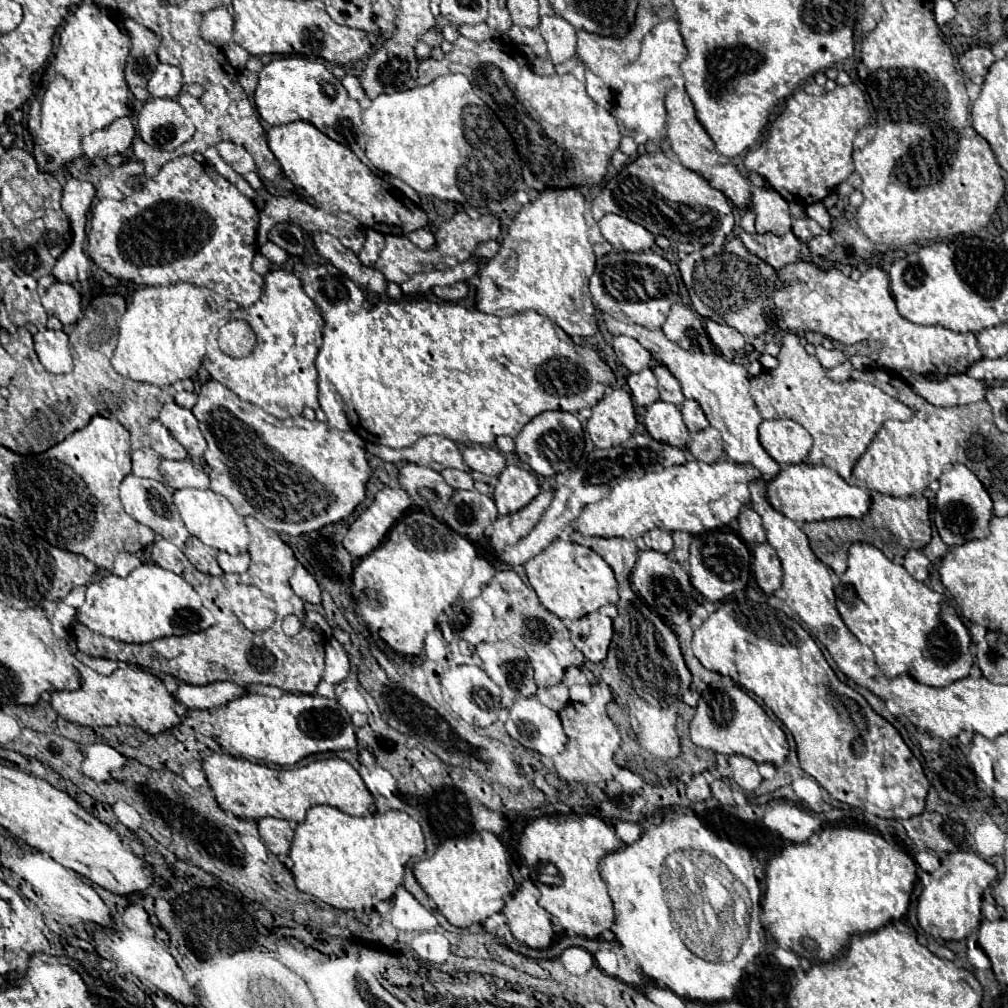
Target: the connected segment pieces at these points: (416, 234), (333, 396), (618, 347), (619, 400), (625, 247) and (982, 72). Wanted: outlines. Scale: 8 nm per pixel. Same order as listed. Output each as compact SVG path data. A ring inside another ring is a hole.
M427 229L411 231L411 233L407 235L407 239L409 239L411 243L415 243L419 249L431 249L431 247L435 245L435 237L433 237L433 233L427 231Z
M325 375L319 377L319 403L321 403L321 409L327 415L327 421L331 423L331 427L335 427L339 431L349 429L347 417L343 413L343 403Z
M617 335L613 339L613 351L617 353L619 361L631 373L637 373L637 371L645 369L651 363L651 353L637 339L631 339L631 337L625 337L625 335Z
M611 389L591 409L587 431L599 449L615 447L627 441L637 427L633 399L625 389Z
M605 215L599 229L617 251L647 251L655 244L653 233L621 215Z
M973 47L967 53L963 53L963 57L959 59L959 65L961 65L965 77L969 77L973 83L981 85L989 67L993 65L993 61L995 61L995 57L989 47Z

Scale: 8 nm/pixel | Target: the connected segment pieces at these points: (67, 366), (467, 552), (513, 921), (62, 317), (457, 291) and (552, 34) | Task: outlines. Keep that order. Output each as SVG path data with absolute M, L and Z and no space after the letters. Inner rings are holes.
M43 329L33 339L39 361L49 373L69 373L73 369L69 339L63 331Z
M423 511L411 513L411 537L407 529L409 525L399 521L375 551L361 557L353 571L353 599L357 615L369 629L377 631L389 647L403 655L419 655L425 647L425 635L437 627L437 617L457 601L465 581L471 577L471 563L477 553L469 539Z
M525 881L505 903L503 915L520 944L529 945L531 949L545 949L554 942L555 933L547 911L537 901L539 889L531 881Z
M53 283L41 297L41 303L49 315L55 315L65 327L77 323L81 315L81 295L69 283Z
M461 281L461 283L449 285L449 287L435 287L433 293L439 299L445 299L445 301L459 301L459 299L463 299L469 293L469 287L467 287L467 283Z
M551 15L551 17L541 17L541 25L539 31L547 43L549 49L549 57L555 65L565 63L575 59L575 47L577 47L577 31L571 23L567 23L563 17L559 15Z

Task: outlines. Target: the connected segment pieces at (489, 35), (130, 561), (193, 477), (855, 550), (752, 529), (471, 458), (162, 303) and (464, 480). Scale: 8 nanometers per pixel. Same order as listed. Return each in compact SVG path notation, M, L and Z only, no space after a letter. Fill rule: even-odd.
M479 23L479 25L461 25L459 27L459 33L467 39L473 39L473 41L487 41L487 39L497 39L501 35L493 33L487 23Z
M119 553L117 559L115 559L115 567L113 567L113 573L119 575L119 577L127 577L133 569L137 569L141 565L141 561L131 555L131 553Z
M161 459L159 473L163 475L163 483L171 489L185 489L185 487L195 487L195 489L209 489L209 475L197 467L191 459L183 461L169 461Z
M857 543L849 551L849 567L839 577L839 585L835 587L837 609L849 631L871 651L875 653L875 661L887 679L895 679L901 673L911 675L915 681L929 687L947 687L969 675L973 665L971 643L969 637L959 637L949 631L949 627L941 621L943 611L943 595L931 591L925 583L915 581L901 565L889 561L877 547Z
M745 503L741 507L741 513L737 519L739 535L745 543L763 543L765 541L765 531L763 531L763 523L759 519L759 513L749 503Z
M483 445L465 447L463 449L463 461L469 469L479 471L479 473L489 475L489 477L499 477L499 473L507 465L505 457L497 449L483 447Z
M191 283L143 287L135 291L131 304L127 307L125 299L125 311L117 317L117 343L111 357L113 369L127 379L151 385L173 385L195 377L205 357L207 333L211 327L207 297L209 293L205 289Z
M445 469L445 471L441 471L441 475L445 477L445 481L447 481L453 489L473 489L473 479L471 479L471 475L465 473L465 471Z

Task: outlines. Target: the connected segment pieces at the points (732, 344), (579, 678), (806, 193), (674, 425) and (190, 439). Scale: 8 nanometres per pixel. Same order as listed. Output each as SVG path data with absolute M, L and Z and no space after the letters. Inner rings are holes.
M707 321L707 323L705 323L705 329L707 329L707 333L709 333L713 345L715 345L721 353L725 353L725 355L739 353L741 349L747 347L745 337L743 337L737 329L729 327L729 325L721 325L721 323L715 323L715 321Z
M569 667L569 669L565 671L563 683L565 683L567 687L571 687L571 685L575 685L575 683L587 683L587 677L585 677L585 673L583 673L579 667Z
M855 83L819 97L795 91L785 101L785 111L773 121L769 137L745 153L745 167L761 175L785 199L789 191L803 205L823 201L855 171L851 161L853 139L871 123L865 95Z
M661 399L651 403L651 407L647 407L645 413L645 427L649 435L657 441L665 441L681 449L685 449L687 445L689 431L683 423L679 407L675 407L673 403L663 403Z
M175 401L165 403L159 413L159 421L173 433L173 437L187 449L191 457L203 455L207 443L199 431L199 421L189 409L177 405Z

